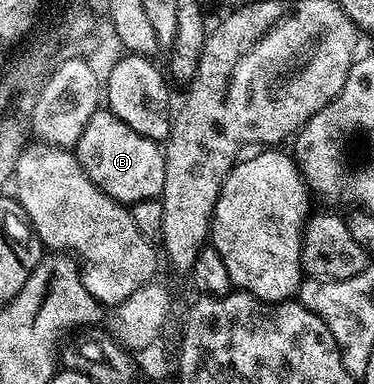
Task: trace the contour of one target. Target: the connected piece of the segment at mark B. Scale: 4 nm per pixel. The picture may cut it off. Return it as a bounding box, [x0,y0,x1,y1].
[76,109,166,205]

